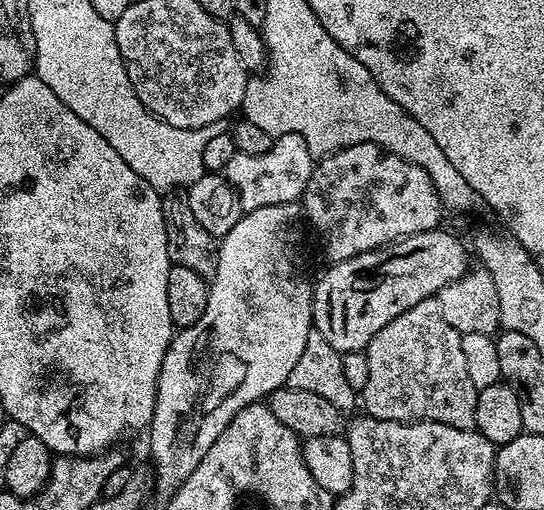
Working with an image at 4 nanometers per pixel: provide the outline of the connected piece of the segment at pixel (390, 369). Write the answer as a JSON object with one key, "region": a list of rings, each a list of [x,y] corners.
{"region":[[[437,297],[419,301],[419,305],[383,325],[364,350],[367,385],[359,393],[364,412],[376,419],[400,423],[430,419],[452,427],[472,428],[478,391],[467,374],[461,337],[460,331],[443,321]]]}

